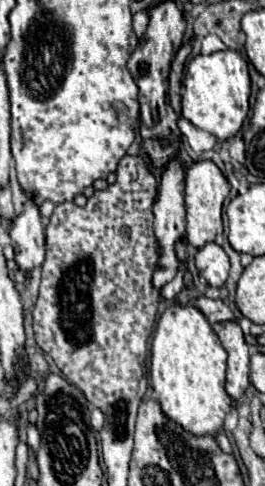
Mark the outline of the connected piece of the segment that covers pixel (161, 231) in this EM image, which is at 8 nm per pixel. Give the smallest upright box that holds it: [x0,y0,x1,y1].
[154,159,186,289]

